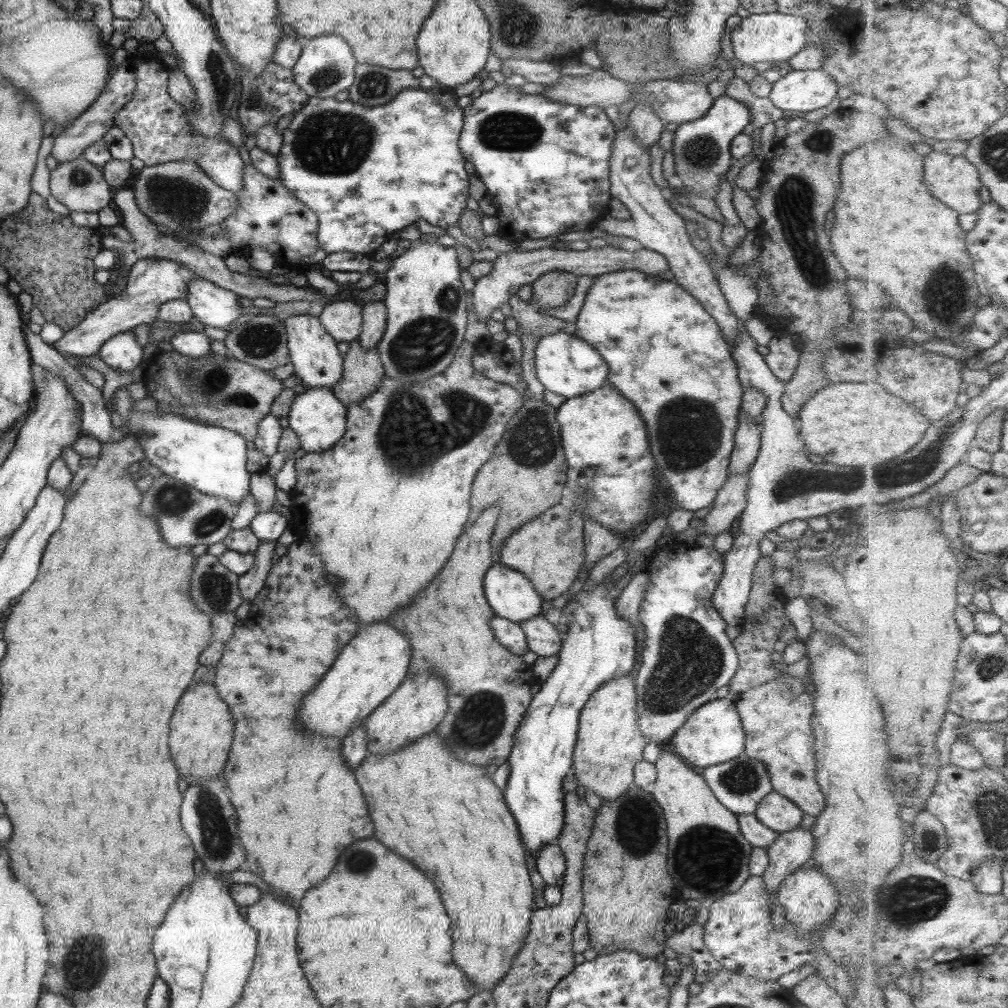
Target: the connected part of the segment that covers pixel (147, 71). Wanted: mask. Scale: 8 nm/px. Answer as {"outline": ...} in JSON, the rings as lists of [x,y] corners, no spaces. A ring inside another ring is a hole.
{"outline":[[[136,44],[129,45],[127,58],[131,61],[135,88],[130,99],[114,112],[113,125],[123,132],[132,146],[135,158],[143,161],[144,166],[153,166],[171,161],[190,161],[223,190],[235,196],[242,185],[243,161],[230,143],[216,141],[213,137],[195,134],[185,118],[185,110],[177,104],[167,90],[170,70],[154,57],[143,58],[135,54]]]}

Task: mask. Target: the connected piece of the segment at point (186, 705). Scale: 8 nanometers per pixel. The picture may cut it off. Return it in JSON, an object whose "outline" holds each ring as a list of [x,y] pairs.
{"outline":[[[197,681],[179,698],[169,720],[169,754],[187,784],[204,782],[222,772],[233,738],[233,721],[227,705],[216,695],[211,683]]]}

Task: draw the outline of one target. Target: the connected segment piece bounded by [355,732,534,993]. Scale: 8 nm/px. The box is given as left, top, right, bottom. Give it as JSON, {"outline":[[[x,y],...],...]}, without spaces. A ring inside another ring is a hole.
{"outline":[[[435,732],[424,735],[392,753],[363,758],[363,764],[355,768],[357,786],[365,796],[367,812],[373,822],[373,836],[393,854],[403,856],[415,868],[423,870],[427,878],[433,878],[431,882],[439,890],[443,908],[455,926],[455,942],[451,948],[453,963],[467,982],[473,982],[478,988],[476,993],[492,990],[505,976],[513,956],[521,948],[532,913],[534,900],[523,845],[500,788],[493,784],[490,776],[485,776],[484,767],[455,760]]]}

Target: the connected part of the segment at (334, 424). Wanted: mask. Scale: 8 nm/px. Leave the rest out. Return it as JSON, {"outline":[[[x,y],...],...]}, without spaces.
{"outline":[[[306,388],[292,398],[288,412],[288,427],[299,439],[306,453],[320,453],[330,449],[341,438],[346,427],[346,408],[328,388]]]}

